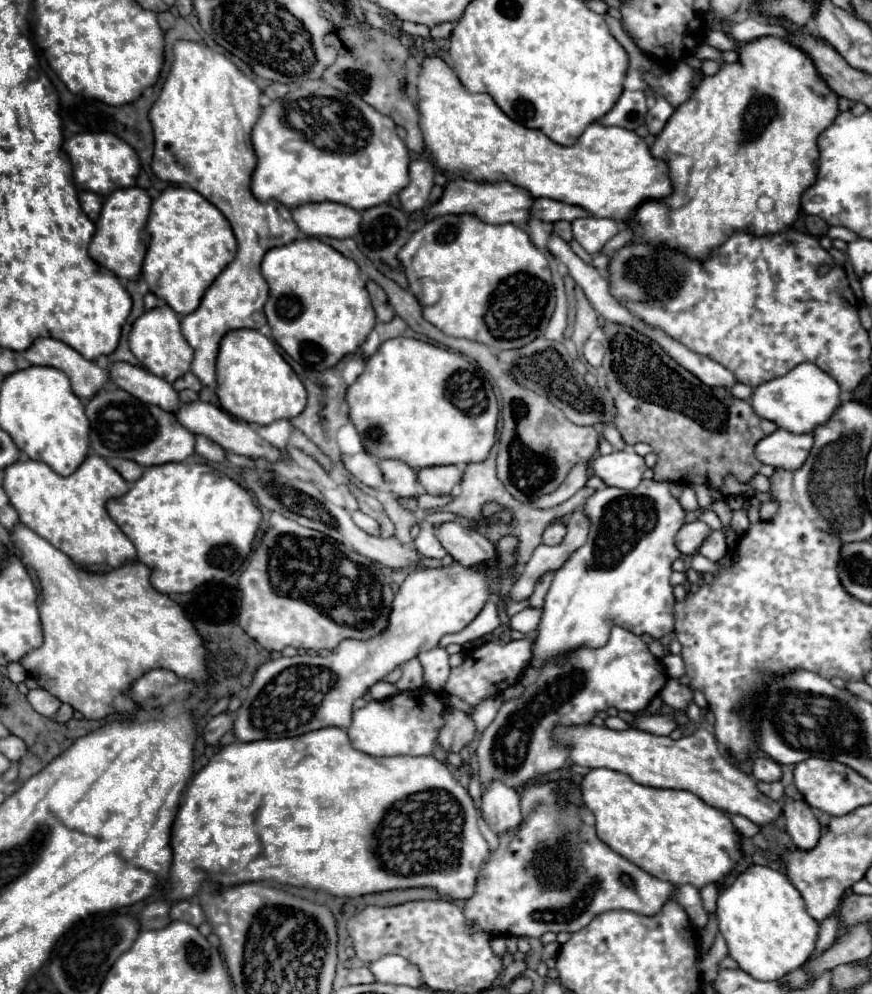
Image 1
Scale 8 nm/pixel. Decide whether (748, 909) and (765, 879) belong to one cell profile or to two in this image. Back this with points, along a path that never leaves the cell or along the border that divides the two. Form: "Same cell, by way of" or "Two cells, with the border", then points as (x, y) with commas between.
Same cell, by way of (759, 883)

